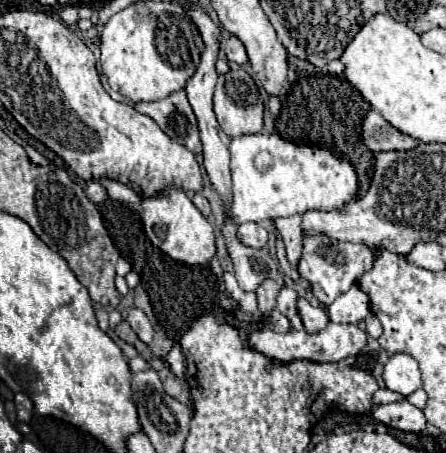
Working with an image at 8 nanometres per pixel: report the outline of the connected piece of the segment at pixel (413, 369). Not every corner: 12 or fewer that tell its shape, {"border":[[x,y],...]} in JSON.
{"border":[[405,352],[389,356],[383,380],[403,396],[421,388],[419,366]]}

